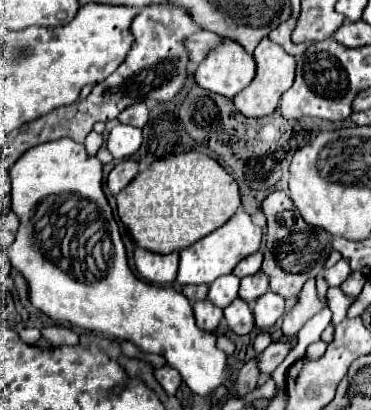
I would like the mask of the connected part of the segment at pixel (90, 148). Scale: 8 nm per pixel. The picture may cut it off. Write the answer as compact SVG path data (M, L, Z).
M90 131L88 137L86 137L86 141L84 141L84 145L86 145L86 151L90 155L94 155L102 147L102 135L98 135L96 131Z

